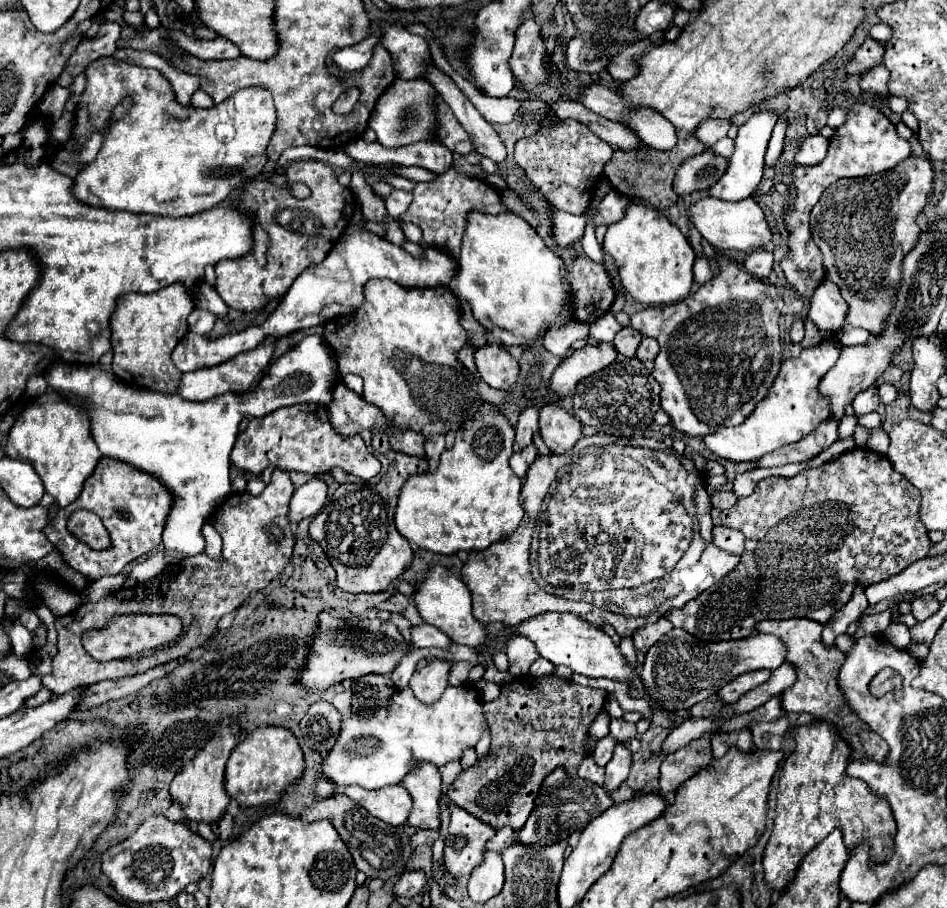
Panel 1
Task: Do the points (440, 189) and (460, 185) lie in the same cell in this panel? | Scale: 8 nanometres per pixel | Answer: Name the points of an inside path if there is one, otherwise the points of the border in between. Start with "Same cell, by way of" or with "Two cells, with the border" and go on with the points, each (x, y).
Same cell, by way of (451, 194)

